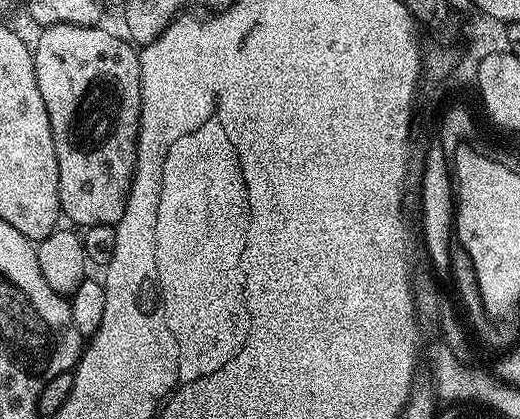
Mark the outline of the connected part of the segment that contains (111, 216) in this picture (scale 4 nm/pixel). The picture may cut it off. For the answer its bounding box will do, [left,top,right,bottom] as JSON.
[32,25,141,226]

